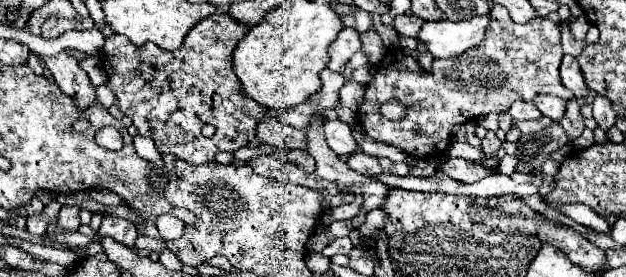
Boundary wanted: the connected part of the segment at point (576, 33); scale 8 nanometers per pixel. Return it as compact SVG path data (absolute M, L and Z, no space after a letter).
M584 16L576 18L576 20L572 22L572 36L574 36L576 40L584 40L588 28L590 28L590 22L588 22Z

